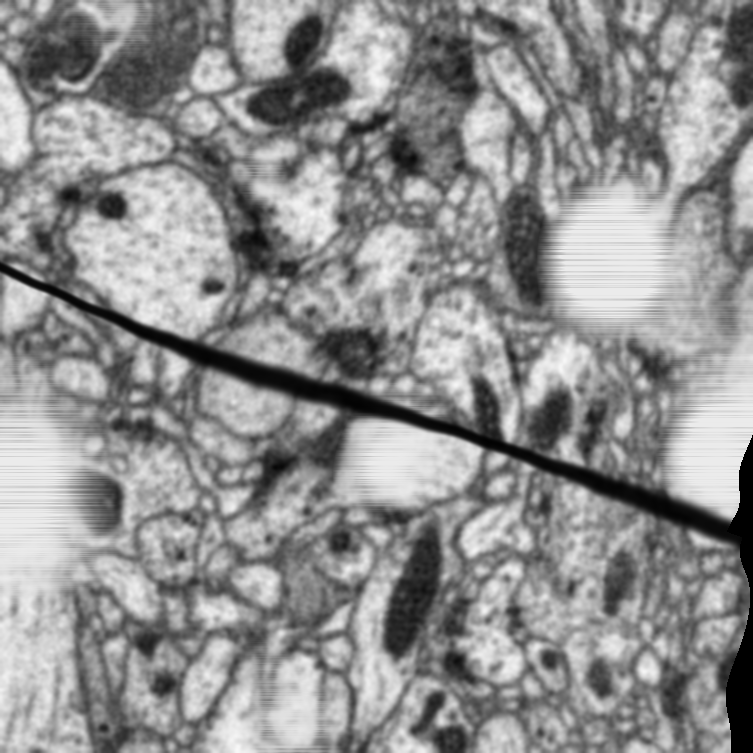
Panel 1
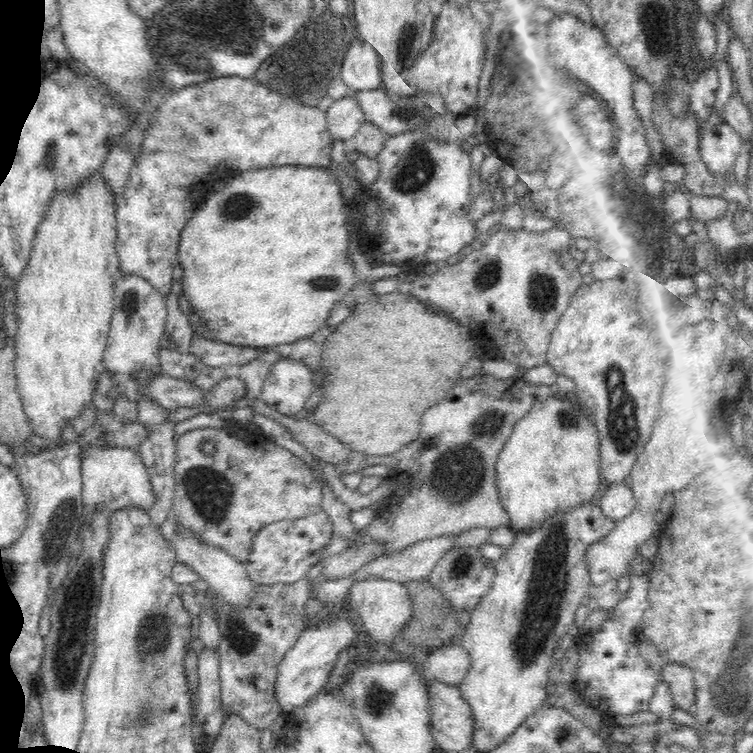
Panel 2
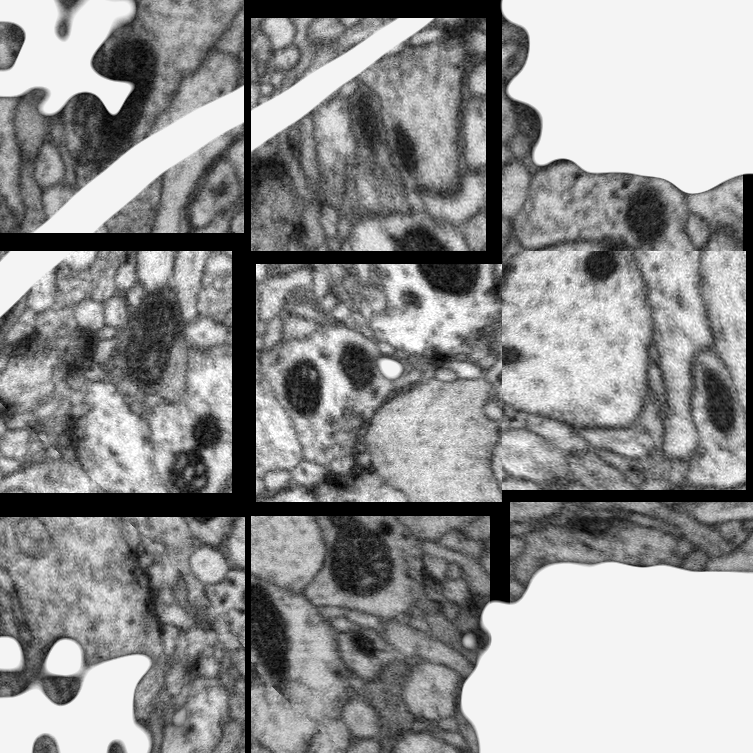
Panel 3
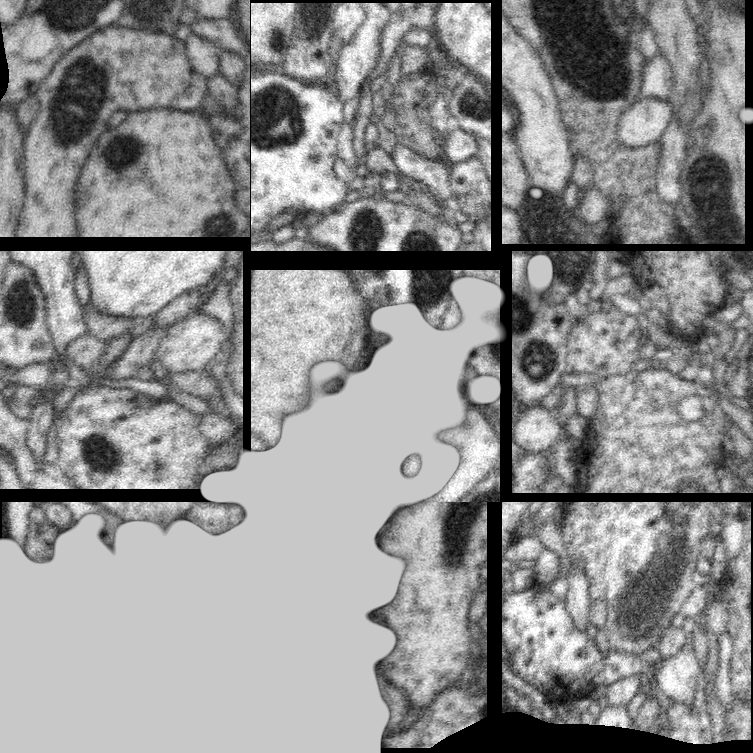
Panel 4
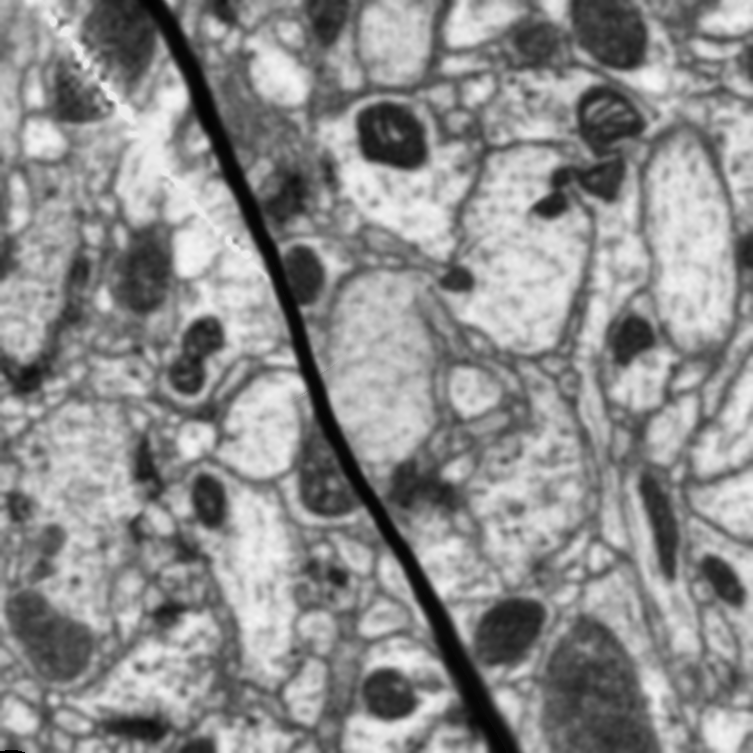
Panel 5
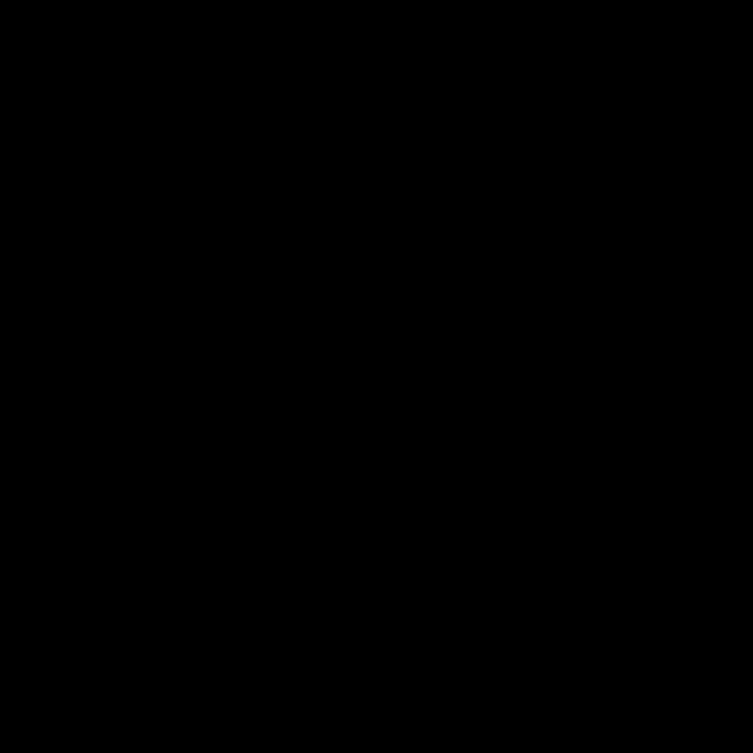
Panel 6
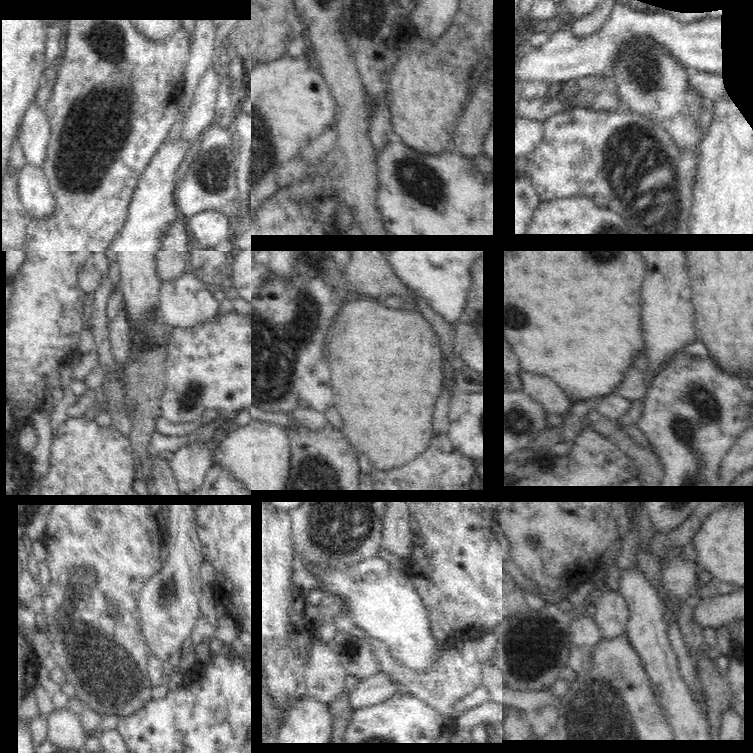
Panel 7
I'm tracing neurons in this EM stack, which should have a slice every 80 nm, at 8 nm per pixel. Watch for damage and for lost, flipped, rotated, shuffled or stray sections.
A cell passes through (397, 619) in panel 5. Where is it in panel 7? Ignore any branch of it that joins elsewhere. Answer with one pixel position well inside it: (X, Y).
(375, 690)

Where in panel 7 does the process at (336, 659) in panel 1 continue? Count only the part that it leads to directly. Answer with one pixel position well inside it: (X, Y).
(325, 680)

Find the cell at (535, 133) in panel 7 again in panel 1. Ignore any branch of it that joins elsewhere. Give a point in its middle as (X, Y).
(198, 118)

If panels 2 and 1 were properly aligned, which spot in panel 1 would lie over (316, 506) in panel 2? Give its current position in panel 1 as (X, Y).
(195, 496)

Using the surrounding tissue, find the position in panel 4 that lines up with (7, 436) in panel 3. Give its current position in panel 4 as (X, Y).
(689, 352)

